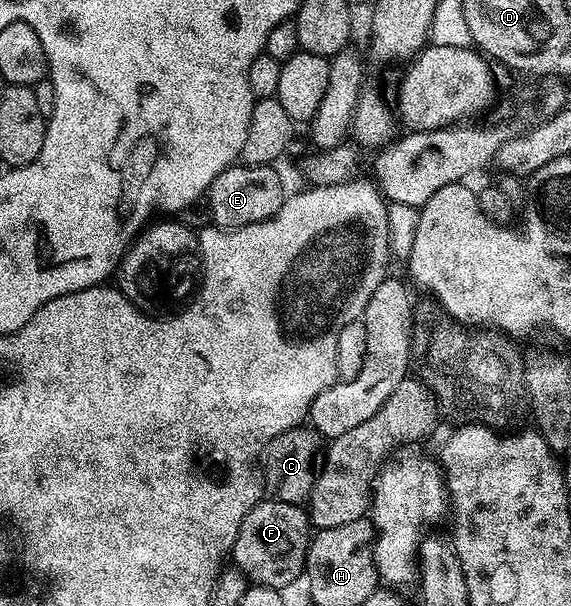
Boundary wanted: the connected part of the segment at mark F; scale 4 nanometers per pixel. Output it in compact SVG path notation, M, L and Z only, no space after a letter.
M272 497L262 498L251 513L243 517L243 525L239 525L239 537L235 537L231 556L232 566L239 568L250 584L286 589L302 578L310 538L311 524L304 506Z

